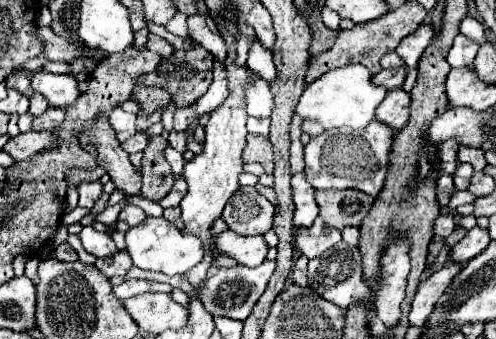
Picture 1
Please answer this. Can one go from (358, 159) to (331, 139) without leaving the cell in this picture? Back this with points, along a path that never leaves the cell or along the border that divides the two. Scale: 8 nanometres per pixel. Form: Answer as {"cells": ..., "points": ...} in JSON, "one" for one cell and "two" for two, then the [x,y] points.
{"cells":"one","points":[[341,155]]}

